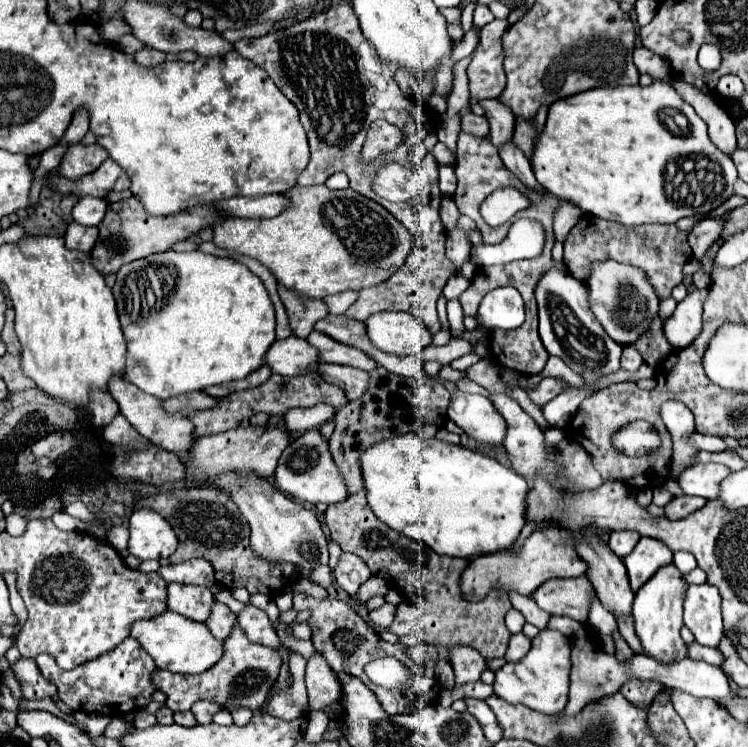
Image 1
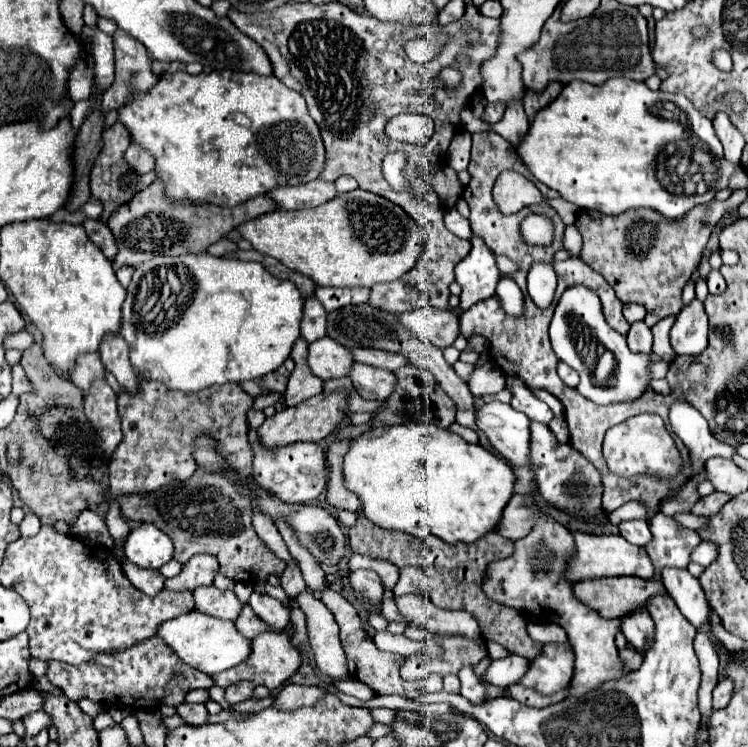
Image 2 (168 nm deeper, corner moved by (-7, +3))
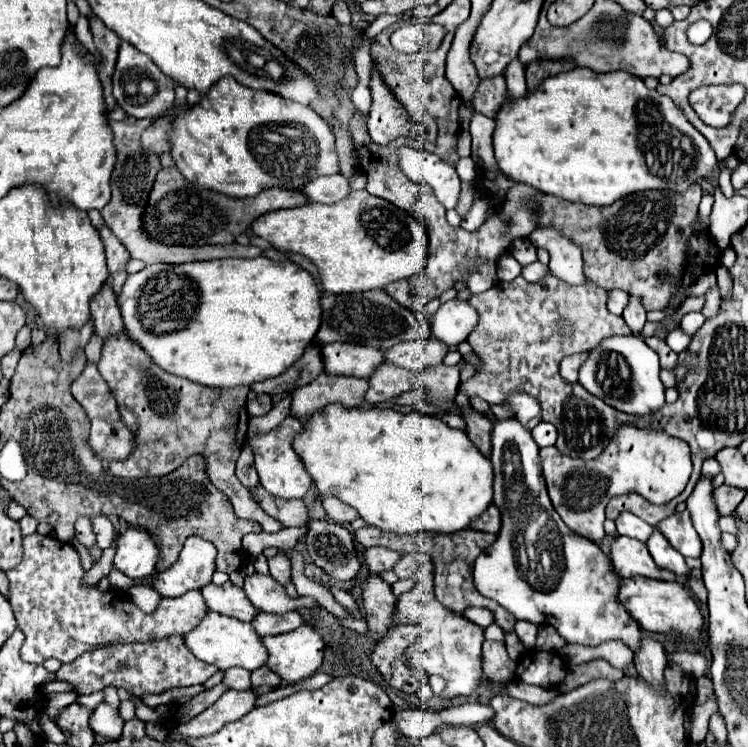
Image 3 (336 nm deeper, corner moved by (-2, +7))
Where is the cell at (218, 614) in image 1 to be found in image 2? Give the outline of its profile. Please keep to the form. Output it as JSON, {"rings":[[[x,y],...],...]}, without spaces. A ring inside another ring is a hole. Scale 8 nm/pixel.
{"rings":[[[245,604],[243,606],[243,610],[239,612],[239,616],[237,616],[237,620],[235,620],[235,628],[239,630],[239,634],[243,634],[245,638],[253,638],[253,636],[257,636],[259,632],[263,632],[263,630],[269,630],[257,616],[255,616],[255,612]]]}

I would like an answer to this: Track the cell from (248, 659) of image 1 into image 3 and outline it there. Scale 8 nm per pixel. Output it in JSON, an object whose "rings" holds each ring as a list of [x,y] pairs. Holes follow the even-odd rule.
{"rings":[[[304,624],[290,634],[264,636],[262,640],[270,652],[266,666],[288,684],[312,676],[322,666],[326,644],[310,624]]]}

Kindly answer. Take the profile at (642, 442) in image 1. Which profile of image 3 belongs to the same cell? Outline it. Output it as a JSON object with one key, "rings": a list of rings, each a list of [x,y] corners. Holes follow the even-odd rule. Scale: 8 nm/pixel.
{"rings":[[[622,426],[612,438],[604,454],[596,460],[584,460],[562,456],[556,448],[542,448],[542,466],[548,484],[550,500],[570,530],[592,540],[604,538],[604,508],[608,500],[620,494],[638,492],[652,504],[666,504],[676,498],[684,488],[692,472],[690,448],[684,440],[666,436],[662,430],[640,430],[634,426]]]}

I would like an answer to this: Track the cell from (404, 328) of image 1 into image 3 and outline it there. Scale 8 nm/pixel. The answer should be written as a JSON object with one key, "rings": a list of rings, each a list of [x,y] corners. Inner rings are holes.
{"rings":[[[450,300],[440,306],[440,310],[432,316],[430,328],[438,340],[448,346],[456,346],[464,342],[470,332],[478,324],[478,312],[468,300]]]}

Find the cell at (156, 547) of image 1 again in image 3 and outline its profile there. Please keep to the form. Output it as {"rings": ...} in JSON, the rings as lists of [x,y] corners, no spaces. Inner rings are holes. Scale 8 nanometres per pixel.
{"rings":[[[130,528],[116,540],[116,554],[112,568],[120,570],[132,580],[146,578],[154,572],[158,560],[158,548],[150,532],[140,528]]]}

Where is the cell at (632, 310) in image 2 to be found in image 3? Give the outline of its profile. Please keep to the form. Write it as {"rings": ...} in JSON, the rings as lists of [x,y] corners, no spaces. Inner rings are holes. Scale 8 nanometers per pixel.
{"rings":[[[610,290],[608,292],[608,310],[616,316],[622,316],[624,306],[628,304],[628,294],[622,290]]]}

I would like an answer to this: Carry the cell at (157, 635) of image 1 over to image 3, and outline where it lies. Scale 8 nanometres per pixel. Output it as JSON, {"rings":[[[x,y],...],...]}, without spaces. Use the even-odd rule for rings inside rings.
{"rings":[[[208,612],[206,620],[202,620],[202,624],[198,628],[194,628],[194,632],[188,632],[184,636],[184,640],[196,658],[204,660],[206,664],[214,664],[220,670],[240,666],[240,668],[246,668],[252,672],[252,670],[262,668],[268,658],[268,650],[262,644],[262,638],[252,628],[252,624],[234,620],[230,616],[222,616],[216,612]]]}

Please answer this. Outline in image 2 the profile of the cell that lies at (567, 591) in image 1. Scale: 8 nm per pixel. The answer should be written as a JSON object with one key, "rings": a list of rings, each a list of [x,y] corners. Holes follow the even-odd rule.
{"rings":[[[617,576],[617,578],[593,578],[593,580],[581,580],[573,584],[573,594],[579,602],[595,610],[603,618],[621,618],[627,612],[635,608],[645,608],[647,600],[653,594],[665,592],[661,580],[643,580],[635,576]]]}

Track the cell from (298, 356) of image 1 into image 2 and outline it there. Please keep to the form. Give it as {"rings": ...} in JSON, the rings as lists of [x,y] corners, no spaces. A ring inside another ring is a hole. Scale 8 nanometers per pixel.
{"rings":[[[329,336],[315,340],[307,350],[307,364],[311,372],[321,380],[347,376],[351,370],[351,352]]]}

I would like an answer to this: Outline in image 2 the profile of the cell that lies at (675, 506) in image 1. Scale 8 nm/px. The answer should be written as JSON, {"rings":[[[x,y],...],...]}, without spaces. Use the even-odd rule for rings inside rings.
{"rings":[[[713,492],[705,498],[699,498],[697,504],[691,508],[691,514],[695,516],[711,516],[715,512],[719,512],[719,508],[729,500],[731,496],[725,496],[723,492]]]}

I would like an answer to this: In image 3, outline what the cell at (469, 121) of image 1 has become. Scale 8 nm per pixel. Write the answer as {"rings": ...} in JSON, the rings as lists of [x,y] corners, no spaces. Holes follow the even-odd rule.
{"rings":[[[492,76],[486,80],[480,80],[474,96],[472,96],[472,106],[478,114],[484,114],[488,118],[496,116],[498,108],[502,106],[506,96],[506,82],[504,76]]]}

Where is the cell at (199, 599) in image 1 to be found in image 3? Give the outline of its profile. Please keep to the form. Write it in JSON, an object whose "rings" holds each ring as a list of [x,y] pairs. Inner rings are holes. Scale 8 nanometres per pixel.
{"rings":[[[226,582],[224,586],[208,584],[206,588],[202,588],[202,596],[212,612],[226,614],[226,616],[238,618],[242,622],[250,622],[258,614],[258,608],[252,606],[252,602],[246,598],[244,590],[232,582]]]}

